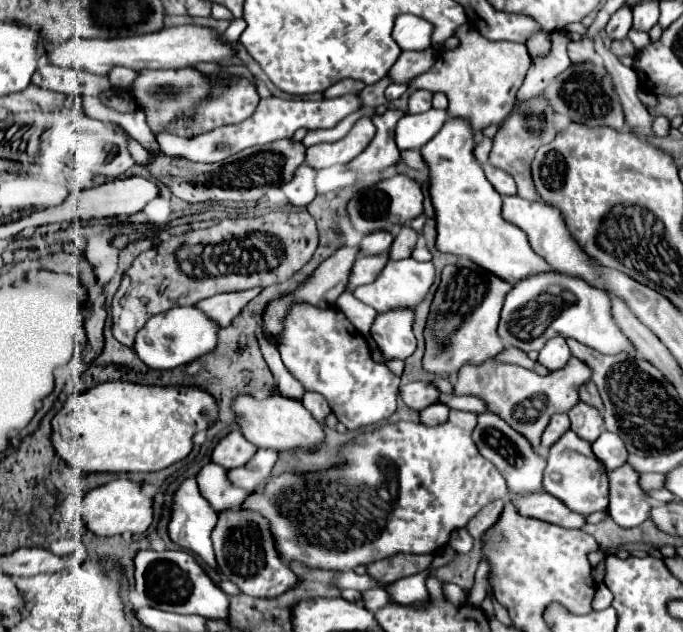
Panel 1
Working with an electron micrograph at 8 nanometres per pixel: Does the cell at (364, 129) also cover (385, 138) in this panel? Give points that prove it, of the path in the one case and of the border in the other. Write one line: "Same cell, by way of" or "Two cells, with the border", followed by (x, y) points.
Two cells, with the border (347, 164), (363, 152), (375, 137), (376, 126), (371, 117)

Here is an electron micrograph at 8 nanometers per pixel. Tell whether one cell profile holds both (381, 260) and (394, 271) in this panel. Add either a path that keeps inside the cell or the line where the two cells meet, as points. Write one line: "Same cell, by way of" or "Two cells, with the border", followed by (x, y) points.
Two cells, with the border (353, 293), (359, 286), (375, 281), (389, 260)

